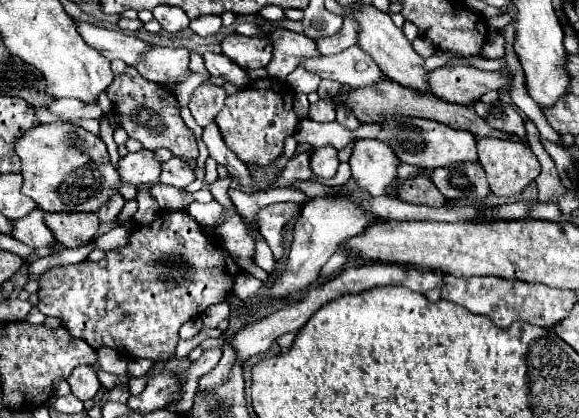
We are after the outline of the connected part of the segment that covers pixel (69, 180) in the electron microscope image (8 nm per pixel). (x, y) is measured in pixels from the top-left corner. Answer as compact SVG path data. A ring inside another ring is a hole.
M56 121L28 129L16 141L16 155L22 161L22 193L32 197L44 211L98 211L122 183L120 175L116 175L116 169L110 163L104 141L82 127L74 129L72 123Z

